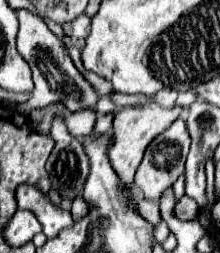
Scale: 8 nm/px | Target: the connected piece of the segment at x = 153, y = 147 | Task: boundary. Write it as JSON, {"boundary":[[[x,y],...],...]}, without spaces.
{"boundary":[[[177,118],[175,124],[171,124],[171,128],[161,132],[161,136],[157,136],[157,140],[153,140],[153,144],[149,144],[149,148],[145,152],[145,158],[139,164],[137,174],[135,174],[135,186],[141,188],[141,192],[145,194],[147,200],[159,202],[163,192],[167,188],[171,188],[175,184],[175,180],[183,174],[185,158],[189,154],[189,146],[191,146],[191,138],[189,138],[187,126],[181,118]]]}

